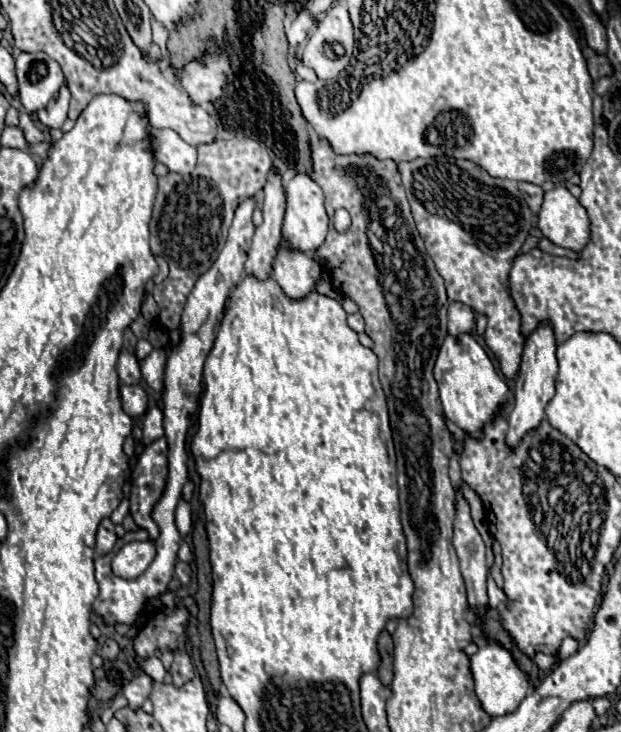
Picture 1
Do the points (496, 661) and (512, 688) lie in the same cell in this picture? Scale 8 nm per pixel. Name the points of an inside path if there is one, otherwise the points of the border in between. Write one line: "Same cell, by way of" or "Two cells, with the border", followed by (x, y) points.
Same cell, by way of (503, 674)

